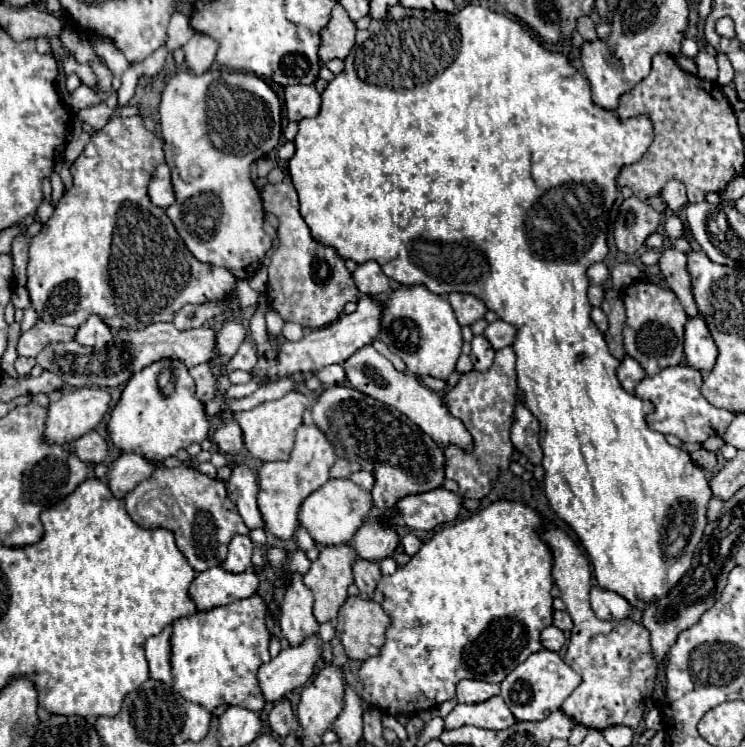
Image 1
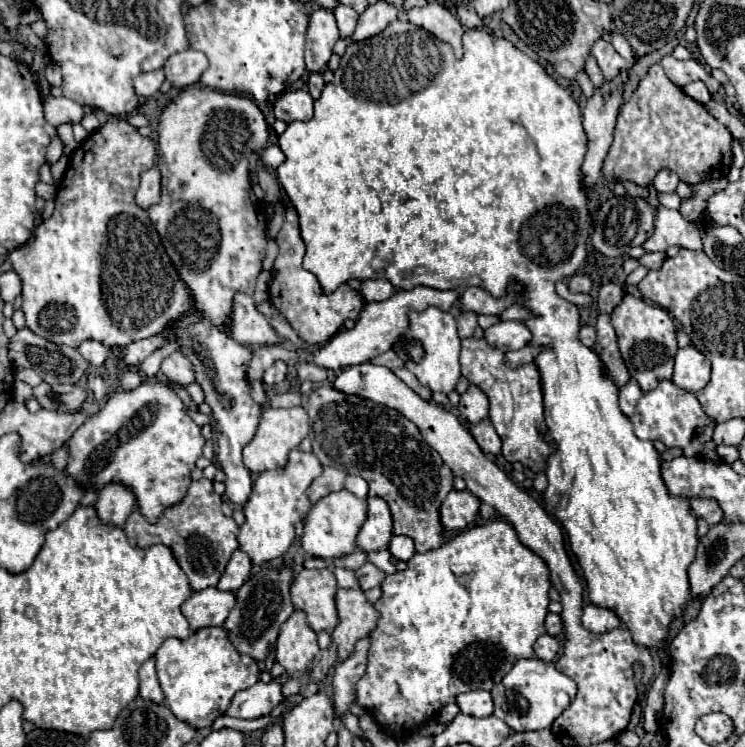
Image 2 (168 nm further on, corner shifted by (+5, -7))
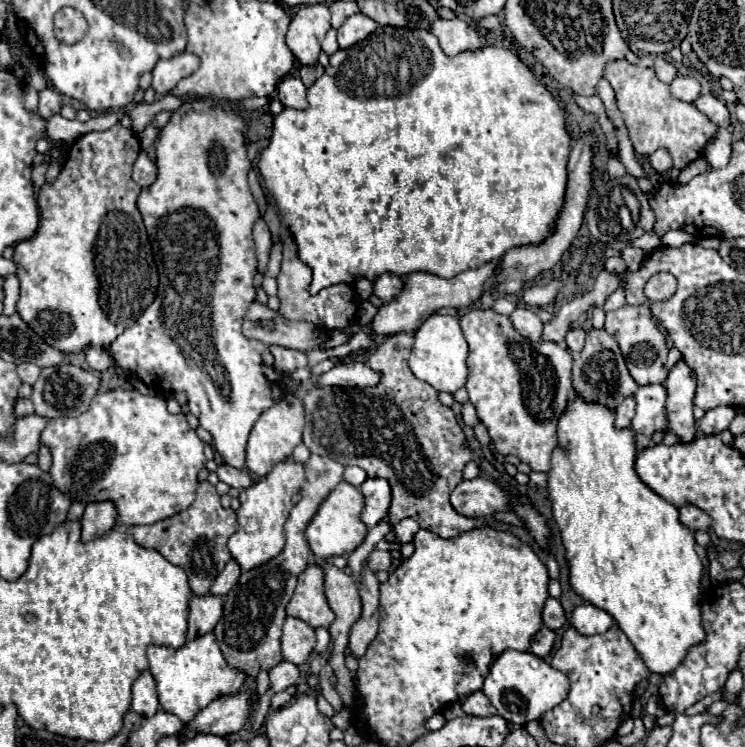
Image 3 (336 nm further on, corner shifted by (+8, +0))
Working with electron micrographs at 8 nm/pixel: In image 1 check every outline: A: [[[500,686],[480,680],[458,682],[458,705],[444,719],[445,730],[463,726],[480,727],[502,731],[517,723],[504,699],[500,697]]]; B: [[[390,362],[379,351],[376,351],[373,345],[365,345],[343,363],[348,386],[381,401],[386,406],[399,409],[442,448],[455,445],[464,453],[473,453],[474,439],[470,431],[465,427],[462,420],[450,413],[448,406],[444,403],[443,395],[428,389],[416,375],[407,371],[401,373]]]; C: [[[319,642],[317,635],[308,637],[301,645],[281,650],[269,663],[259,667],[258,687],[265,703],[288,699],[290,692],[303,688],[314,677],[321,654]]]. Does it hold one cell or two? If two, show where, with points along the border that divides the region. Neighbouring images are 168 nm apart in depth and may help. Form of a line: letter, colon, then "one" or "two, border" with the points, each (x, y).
A: two, border (499, 694), (473, 704), (458, 703)
B: one
C: one

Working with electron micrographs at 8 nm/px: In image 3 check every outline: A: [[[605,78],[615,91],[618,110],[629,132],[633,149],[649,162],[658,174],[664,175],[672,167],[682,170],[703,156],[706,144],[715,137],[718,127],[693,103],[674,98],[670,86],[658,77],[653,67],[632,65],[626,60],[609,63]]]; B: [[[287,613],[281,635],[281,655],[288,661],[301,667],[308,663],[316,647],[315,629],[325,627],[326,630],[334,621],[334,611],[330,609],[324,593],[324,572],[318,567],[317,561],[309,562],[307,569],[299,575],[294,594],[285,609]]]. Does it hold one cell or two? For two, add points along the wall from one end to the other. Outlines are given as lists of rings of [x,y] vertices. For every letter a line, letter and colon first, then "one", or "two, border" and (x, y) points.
A: two, border (645, 159), (658, 148), (663, 147), (669, 153), (673, 166)
B: two, border (287, 616), (300, 618), (314, 630)

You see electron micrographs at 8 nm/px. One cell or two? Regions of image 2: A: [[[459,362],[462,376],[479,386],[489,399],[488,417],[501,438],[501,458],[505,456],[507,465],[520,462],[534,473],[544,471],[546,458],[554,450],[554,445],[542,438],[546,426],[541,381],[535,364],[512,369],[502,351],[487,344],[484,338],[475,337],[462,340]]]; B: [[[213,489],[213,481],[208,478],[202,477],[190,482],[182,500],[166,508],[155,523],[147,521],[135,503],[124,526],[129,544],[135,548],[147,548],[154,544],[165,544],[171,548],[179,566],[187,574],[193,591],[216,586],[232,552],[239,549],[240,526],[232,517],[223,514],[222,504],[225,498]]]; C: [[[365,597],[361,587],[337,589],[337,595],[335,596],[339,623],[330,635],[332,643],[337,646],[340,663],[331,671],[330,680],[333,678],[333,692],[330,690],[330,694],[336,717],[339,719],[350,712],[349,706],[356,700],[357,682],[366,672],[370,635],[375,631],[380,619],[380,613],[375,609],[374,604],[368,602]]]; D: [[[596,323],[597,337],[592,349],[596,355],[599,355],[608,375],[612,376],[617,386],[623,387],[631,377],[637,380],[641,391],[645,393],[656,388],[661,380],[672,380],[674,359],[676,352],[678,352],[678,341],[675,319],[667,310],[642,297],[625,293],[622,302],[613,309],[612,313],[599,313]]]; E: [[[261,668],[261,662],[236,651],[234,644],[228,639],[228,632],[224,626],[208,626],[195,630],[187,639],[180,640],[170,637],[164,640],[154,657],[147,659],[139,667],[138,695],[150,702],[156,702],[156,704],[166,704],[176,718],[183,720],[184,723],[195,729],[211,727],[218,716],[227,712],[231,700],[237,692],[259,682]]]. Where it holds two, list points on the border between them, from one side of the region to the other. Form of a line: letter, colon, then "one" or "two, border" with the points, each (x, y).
A: one
B: one
C: two, border (369, 637), (359, 639), (355, 643), (352, 652), (340, 661)
D: two, border (610, 313), (610, 323), (616, 334), (618, 350), (630, 376)
E: two, border (154, 657), (156, 676), (164, 696), (164, 702)

